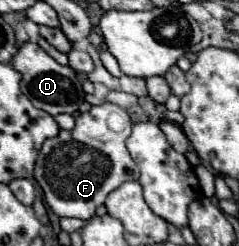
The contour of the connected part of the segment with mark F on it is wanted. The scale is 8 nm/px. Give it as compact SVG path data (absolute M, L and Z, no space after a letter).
M101 103L79 115L71 131L61 129L57 137L43 143L33 177L41 185L45 201L57 217L91 219L113 189L125 181L139 179L139 167L125 147L131 125L125 109L113 103Z

